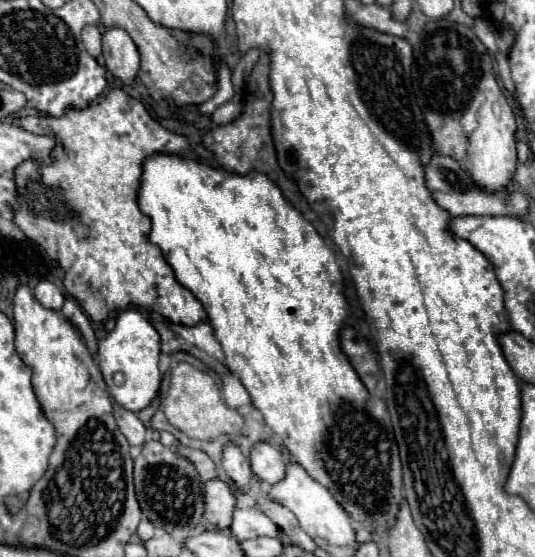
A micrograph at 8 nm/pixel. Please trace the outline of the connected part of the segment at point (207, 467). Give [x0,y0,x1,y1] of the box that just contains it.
[180,447,216,481]

